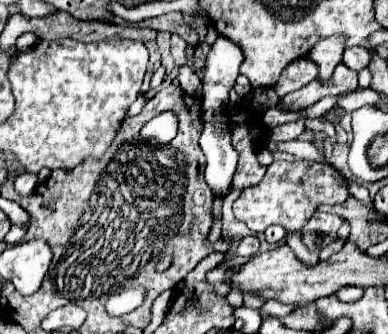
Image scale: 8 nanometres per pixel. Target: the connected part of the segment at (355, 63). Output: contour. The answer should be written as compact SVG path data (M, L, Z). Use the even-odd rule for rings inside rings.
M346 48L344 50L344 58L342 58L342 64L350 70L356 70L360 72L362 68L366 68L370 62L370 52L366 48Z

